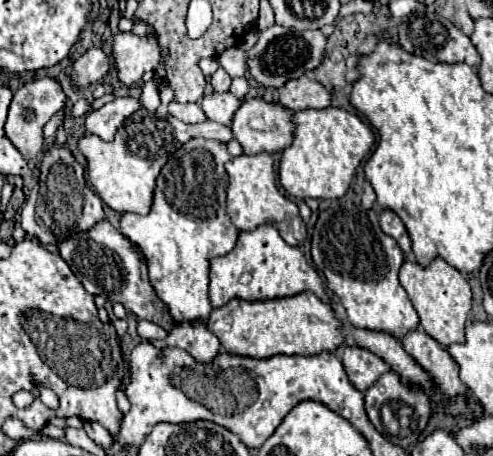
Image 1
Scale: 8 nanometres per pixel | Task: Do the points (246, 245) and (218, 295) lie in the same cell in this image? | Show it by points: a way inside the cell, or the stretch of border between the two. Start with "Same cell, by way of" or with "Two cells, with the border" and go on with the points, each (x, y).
Same cell, by way of (215, 287)

